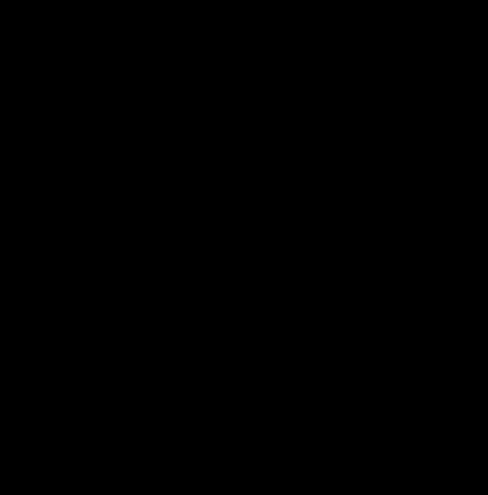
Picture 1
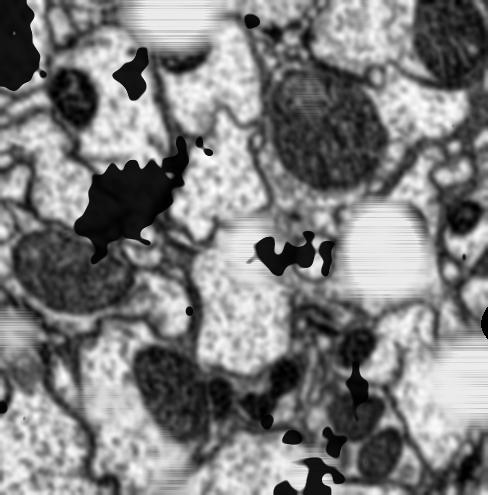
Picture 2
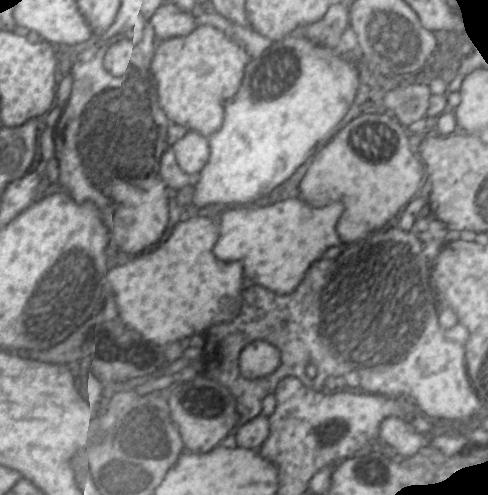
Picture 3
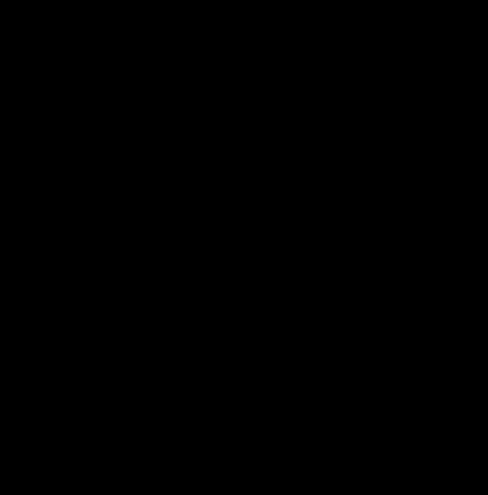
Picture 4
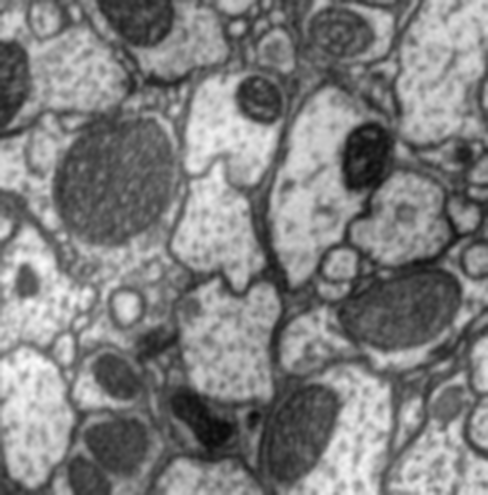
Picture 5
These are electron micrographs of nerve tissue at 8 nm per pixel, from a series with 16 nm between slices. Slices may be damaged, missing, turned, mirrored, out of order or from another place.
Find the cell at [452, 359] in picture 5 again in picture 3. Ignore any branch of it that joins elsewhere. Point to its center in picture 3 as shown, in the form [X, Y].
[46, 142]

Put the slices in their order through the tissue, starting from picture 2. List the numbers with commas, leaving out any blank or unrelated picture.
2, 3, 5

